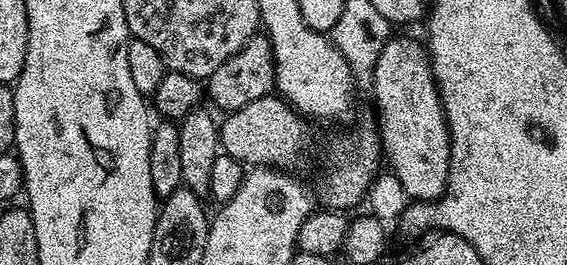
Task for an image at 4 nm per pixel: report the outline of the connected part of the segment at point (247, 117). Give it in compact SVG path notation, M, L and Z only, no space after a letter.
M274 93L261 96L261 100L253 100L253 104L245 104L245 108L237 108L226 115L227 119L219 122L219 144L222 153L233 156L233 160L242 162L247 168L295 168L299 162L299 149L307 142L307 126L304 115L295 109L292 103Z

